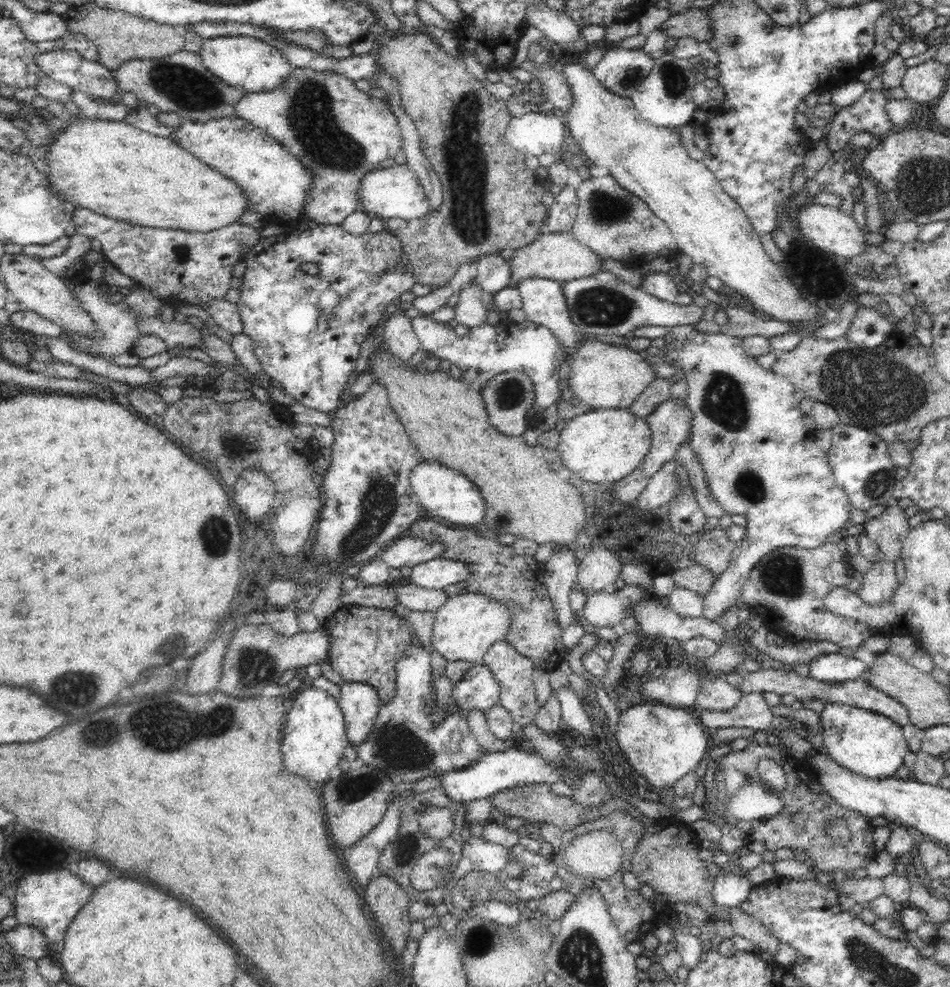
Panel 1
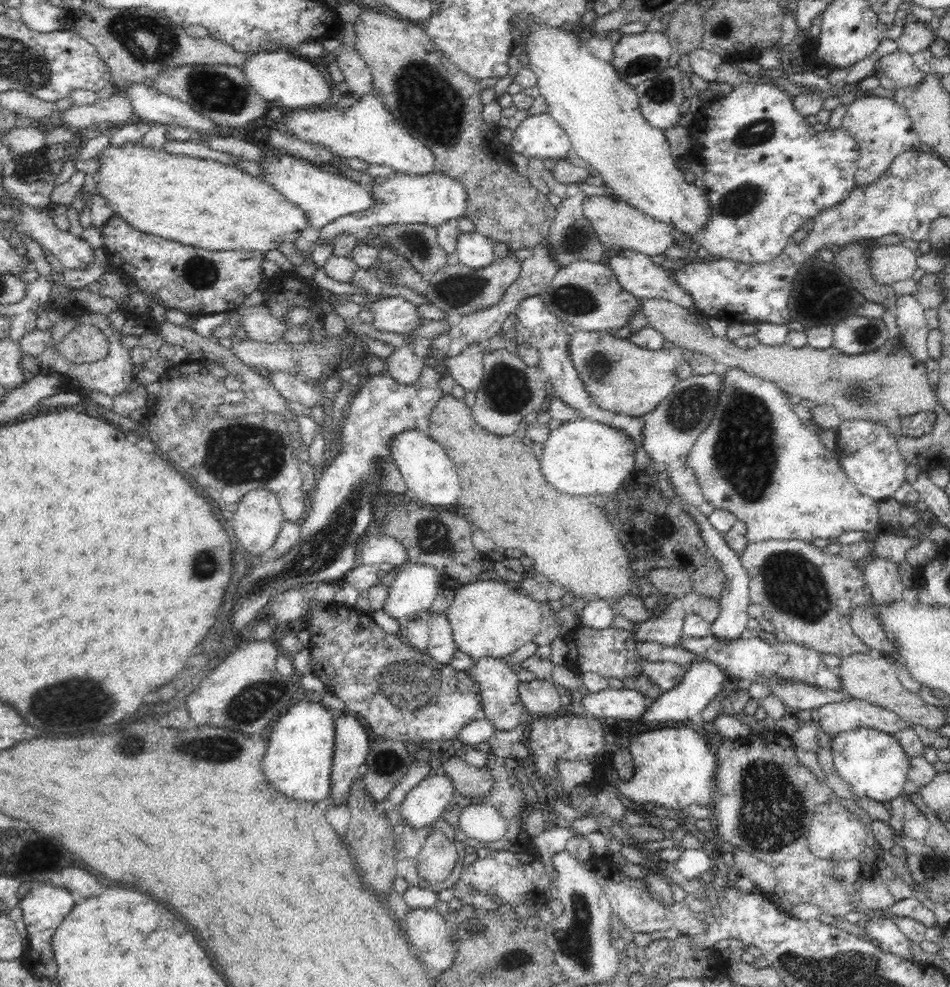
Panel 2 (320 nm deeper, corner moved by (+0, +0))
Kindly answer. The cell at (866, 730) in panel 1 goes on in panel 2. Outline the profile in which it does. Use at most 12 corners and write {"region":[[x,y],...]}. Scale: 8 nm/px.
{"region":[[895,735],[832,736],[835,770],[856,798],[888,805],[911,758]]}

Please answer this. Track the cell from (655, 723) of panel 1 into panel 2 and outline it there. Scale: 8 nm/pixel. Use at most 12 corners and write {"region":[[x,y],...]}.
{"region":[[701,728],[635,734],[634,774],[612,784],[684,816],[713,800],[717,756]]}

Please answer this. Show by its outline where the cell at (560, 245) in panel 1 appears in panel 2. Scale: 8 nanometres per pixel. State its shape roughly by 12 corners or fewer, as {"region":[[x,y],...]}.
{"region":[[514,253],[486,268],[446,264],[427,298],[456,320],[494,306],[518,278]]}

